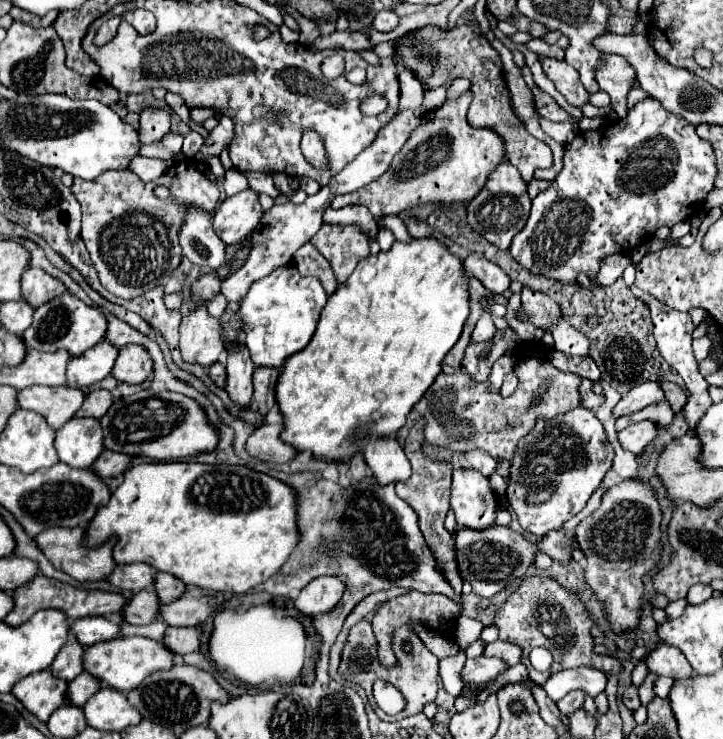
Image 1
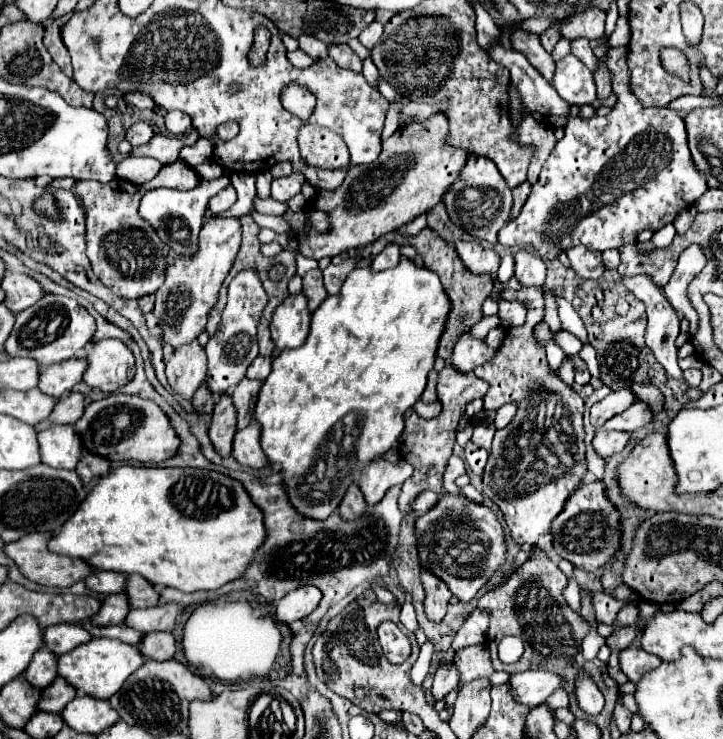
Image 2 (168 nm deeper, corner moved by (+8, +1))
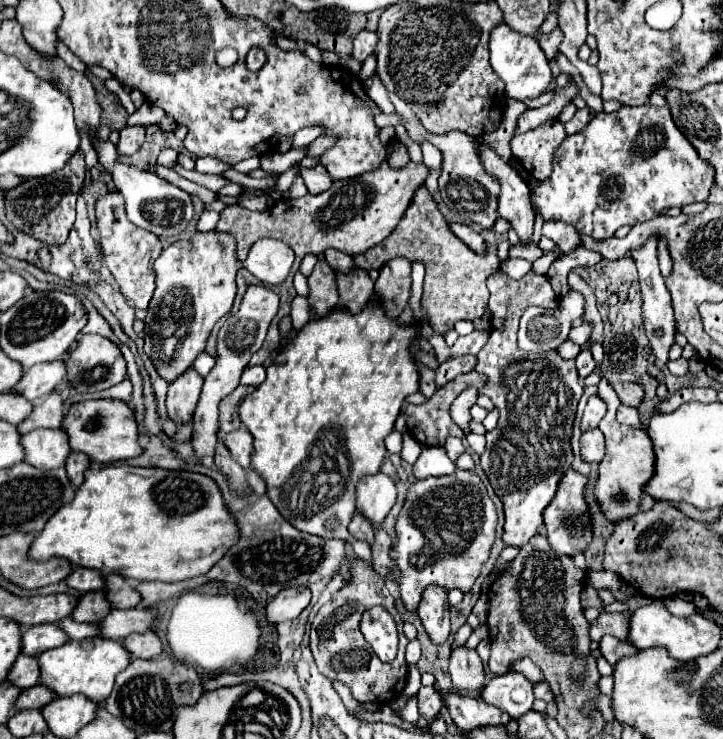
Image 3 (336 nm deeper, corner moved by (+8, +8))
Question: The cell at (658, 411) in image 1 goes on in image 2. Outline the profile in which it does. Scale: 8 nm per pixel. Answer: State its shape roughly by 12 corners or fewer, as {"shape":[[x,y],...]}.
{"shape":[[636,401],[605,423],[609,431],[633,433],[649,423],[653,412]]}

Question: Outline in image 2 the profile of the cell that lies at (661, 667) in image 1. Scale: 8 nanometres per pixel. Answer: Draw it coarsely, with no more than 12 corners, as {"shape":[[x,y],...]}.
{"shape":[[641,647],[619,653],[619,667],[633,683],[661,665]]}

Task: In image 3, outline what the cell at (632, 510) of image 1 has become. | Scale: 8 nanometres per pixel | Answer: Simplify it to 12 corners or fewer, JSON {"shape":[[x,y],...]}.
{"shape":[[569,468],[543,512],[557,554],[591,546],[587,476]]}

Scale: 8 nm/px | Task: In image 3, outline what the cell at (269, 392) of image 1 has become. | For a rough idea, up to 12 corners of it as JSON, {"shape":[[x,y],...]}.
{"shape":[[237,386],[219,404],[219,430],[231,432],[253,386]]}

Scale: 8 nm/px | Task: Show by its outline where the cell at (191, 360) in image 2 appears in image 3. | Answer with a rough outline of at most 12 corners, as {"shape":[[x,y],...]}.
{"shape":[[189,366],[169,382],[167,410],[187,422],[197,406],[203,378]]}

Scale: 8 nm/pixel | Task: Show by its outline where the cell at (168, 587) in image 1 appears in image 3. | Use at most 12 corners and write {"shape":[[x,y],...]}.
{"shape":[[107,574],[113,608],[135,608],[143,600],[121,574]]}

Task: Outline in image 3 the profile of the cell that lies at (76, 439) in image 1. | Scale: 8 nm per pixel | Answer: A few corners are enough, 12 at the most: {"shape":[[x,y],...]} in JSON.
{"shape":[[63,428],[25,434],[25,462],[61,468],[71,452]]}

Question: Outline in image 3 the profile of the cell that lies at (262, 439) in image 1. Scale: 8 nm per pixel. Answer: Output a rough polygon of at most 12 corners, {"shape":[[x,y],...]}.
{"shape":[[241,426],[225,434],[225,446],[243,466],[251,466],[253,436]]}

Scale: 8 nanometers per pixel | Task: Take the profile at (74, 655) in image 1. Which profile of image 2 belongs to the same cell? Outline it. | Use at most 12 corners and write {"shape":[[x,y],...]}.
{"shape":[[39,649],[25,679],[37,689],[49,687],[57,677],[55,655]]}

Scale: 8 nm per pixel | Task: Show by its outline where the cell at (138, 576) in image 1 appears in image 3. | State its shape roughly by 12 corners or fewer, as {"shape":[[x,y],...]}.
{"shape":[[75,568],[65,582],[85,594],[105,588],[103,572]]}

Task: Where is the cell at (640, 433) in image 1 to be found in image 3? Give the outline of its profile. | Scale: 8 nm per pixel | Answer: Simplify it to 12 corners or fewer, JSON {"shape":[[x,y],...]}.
{"shape":[[599,428],[581,436],[585,462],[601,462],[605,436]]}

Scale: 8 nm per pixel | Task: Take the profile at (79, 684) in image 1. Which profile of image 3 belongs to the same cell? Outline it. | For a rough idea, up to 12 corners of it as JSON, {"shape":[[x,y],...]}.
{"shape":[[37,684],[21,692],[17,710],[47,706],[55,694]]}

